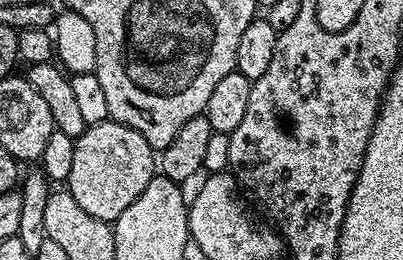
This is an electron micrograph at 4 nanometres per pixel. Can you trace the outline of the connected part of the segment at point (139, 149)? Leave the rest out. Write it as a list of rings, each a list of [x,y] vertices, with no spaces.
[[[92,123],[80,131],[83,132],[75,139],[67,190],[85,213],[113,223],[157,173],[156,152],[151,150],[149,141],[145,141],[137,129],[129,129],[123,123]]]

